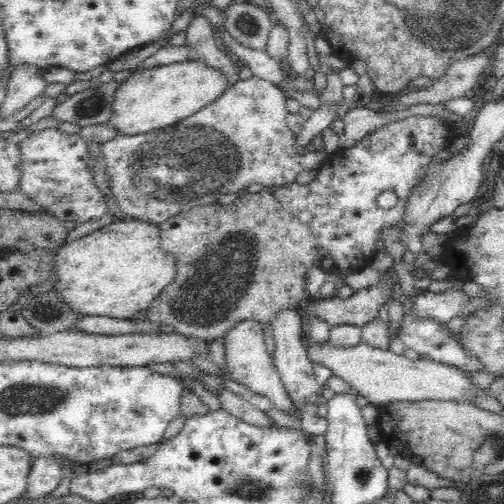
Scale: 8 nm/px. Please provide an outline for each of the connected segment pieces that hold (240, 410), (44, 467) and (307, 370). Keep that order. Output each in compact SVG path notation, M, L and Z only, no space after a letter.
M224 388L219 390L217 396L220 399L222 409L236 416L239 420L256 427L276 426L266 413L249 404L245 396L240 396L230 389Z
M52 457L33 458L27 481L27 488L24 492L24 497L28 499L28 503L29 500L36 500L38 498L42 498L43 496L54 492L54 490L58 488L62 479L60 465L61 464Z
M301 307L297 308L282 308L269 320L271 324L271 333L275 342L275 351L273 352L273 363L278 371L279 377L283 382L287 395L292 399L292 403L302 409L305 405L306 399L312 394L317 396L322 395L320 393L320 387L314 379L314 371L312 371L312 361L307 355L305 344L302 343L302 316Z

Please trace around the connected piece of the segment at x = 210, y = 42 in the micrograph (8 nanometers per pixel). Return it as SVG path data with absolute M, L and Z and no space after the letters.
M197 13L187 26L186 45L188 45L188 60L196 60L215 70L220 70L227 79L228 87L239 80L235 58L219 43L210 21Z

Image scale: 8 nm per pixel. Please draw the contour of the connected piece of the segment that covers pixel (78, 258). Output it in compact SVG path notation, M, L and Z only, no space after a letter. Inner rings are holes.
M140 219L112 220L111 224L102 225L80 239L68 241L57 250L50 267L56 277L53 290L72 310L81 315L117 319L131 319L136 312L146 309L176 276L176 259L174 255L162 251L158 225Z

